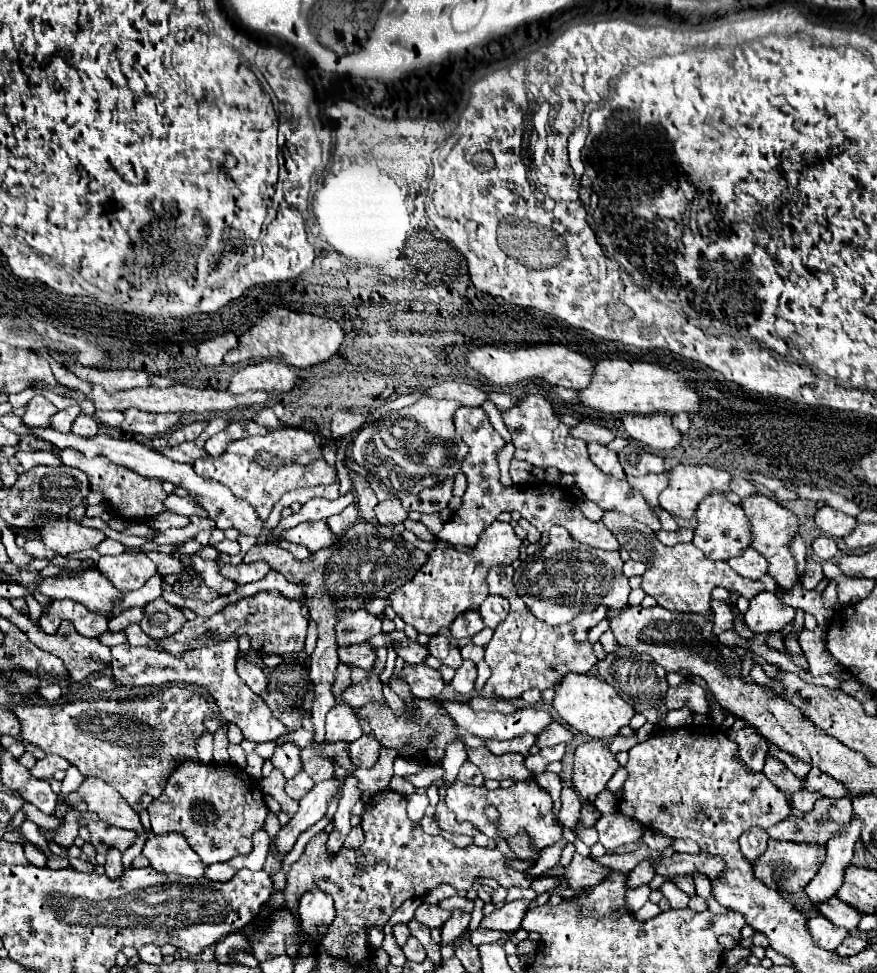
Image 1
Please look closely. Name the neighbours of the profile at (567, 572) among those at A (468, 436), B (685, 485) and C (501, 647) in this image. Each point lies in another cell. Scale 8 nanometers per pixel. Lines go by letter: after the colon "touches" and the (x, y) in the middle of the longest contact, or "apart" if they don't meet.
A: touches (580, 541)
B: apart
C: touches (541, 619)

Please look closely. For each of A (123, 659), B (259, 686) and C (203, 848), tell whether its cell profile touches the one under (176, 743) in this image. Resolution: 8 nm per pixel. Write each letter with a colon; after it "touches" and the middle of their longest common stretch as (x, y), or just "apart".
A: touches (178, 683)
B: apart
C: touches (167, 778)

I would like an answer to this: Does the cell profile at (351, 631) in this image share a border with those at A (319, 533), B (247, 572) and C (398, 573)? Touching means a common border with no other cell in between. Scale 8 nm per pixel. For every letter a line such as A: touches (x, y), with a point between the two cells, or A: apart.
A: apart
B: apart
C: touches (338, 621)

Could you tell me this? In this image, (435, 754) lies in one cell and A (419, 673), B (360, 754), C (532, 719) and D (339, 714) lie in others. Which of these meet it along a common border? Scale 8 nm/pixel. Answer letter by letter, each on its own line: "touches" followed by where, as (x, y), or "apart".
A: touches (423, 698)
B: touches (375, 738)
C: touches (444, 711)
D: touches (357, 721)

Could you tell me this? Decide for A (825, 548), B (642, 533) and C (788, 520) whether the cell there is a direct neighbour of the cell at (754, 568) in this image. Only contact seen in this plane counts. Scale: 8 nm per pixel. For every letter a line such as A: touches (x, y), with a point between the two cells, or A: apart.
A: apart
B: touches (742, 575)
C: touches (764, 556)

